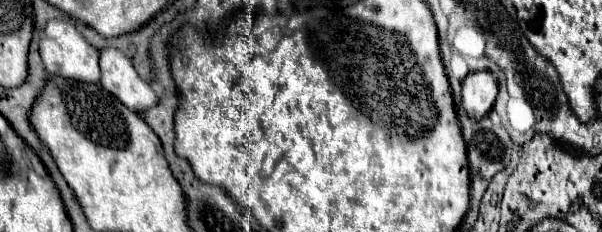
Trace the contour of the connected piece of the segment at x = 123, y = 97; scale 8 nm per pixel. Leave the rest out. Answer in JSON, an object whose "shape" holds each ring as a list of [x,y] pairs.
{"shape":[[[104,49],[100,53],[100,69],[102,87],[116,95],[128,109],[142,115],[146,109],[158,103],[158,97],[152,87],[144,79],[140,79],[140,75],[124,53],[116,49]]]}

